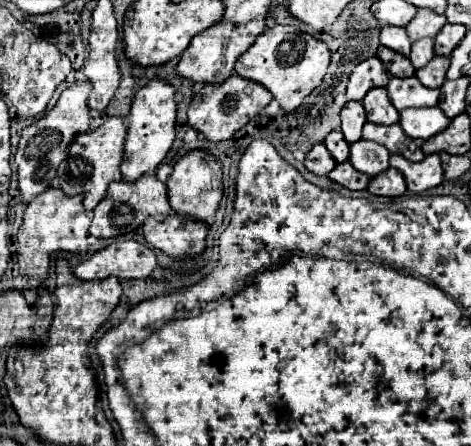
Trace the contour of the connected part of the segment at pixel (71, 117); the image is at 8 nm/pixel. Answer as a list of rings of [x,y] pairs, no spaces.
[[[80,81],[62,91],[56,105],[44,113],[34,125],[26,127],[20,133],[20,143],[16,151],[16,167],[18,167],[18,191],[22,195],[22,203],[30,203],[36,195],[46,191],[56,177],[56,167],[62,157],[66,157],[66,149],[76,135],[86,133],[90,127],[90,109],[86,105],[90,95],[90,81]]]

